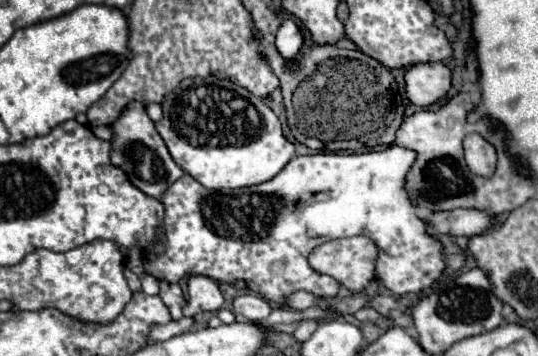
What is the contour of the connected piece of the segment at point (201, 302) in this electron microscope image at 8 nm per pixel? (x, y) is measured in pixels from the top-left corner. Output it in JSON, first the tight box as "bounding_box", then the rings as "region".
{"bounding_box":[183,276,223,318],"region":[[[191,276],[189,278],[189,300],[183,308],[187,318],[193,318],[197,312],[217,312],[223,306],[223,294],[213,278]]]}

